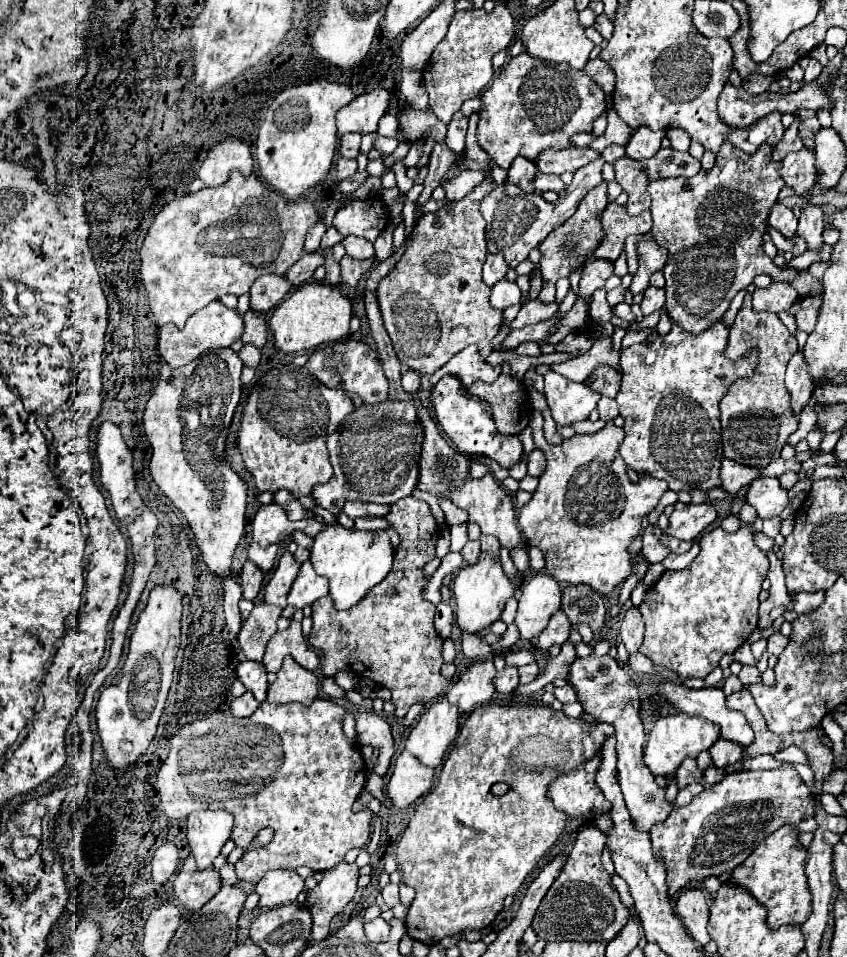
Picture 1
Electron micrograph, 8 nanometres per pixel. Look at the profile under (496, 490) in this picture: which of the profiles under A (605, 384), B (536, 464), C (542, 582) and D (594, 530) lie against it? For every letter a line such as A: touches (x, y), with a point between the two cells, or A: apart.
A: apart
B: apart
C: apart
D: touches (519, 527)

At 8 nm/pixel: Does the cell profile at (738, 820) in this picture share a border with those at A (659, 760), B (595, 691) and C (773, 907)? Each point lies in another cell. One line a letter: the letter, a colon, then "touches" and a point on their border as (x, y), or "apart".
A: apart
B: touches (660, 823)
C: touches (762, 842)

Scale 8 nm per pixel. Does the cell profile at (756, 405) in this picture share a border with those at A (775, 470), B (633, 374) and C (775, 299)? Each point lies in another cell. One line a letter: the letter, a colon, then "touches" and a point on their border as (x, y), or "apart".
A: touches (769, 463)
B: touches (738, 358)
C: touches (759, 312)

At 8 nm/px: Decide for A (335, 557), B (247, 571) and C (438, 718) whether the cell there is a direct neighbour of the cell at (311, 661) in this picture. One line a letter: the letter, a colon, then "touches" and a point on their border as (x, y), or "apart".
A: apart
B: apart
C: apart

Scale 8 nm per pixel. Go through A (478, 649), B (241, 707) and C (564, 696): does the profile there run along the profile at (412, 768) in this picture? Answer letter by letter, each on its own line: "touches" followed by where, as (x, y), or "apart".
A: apart
B: apart
C: apart

